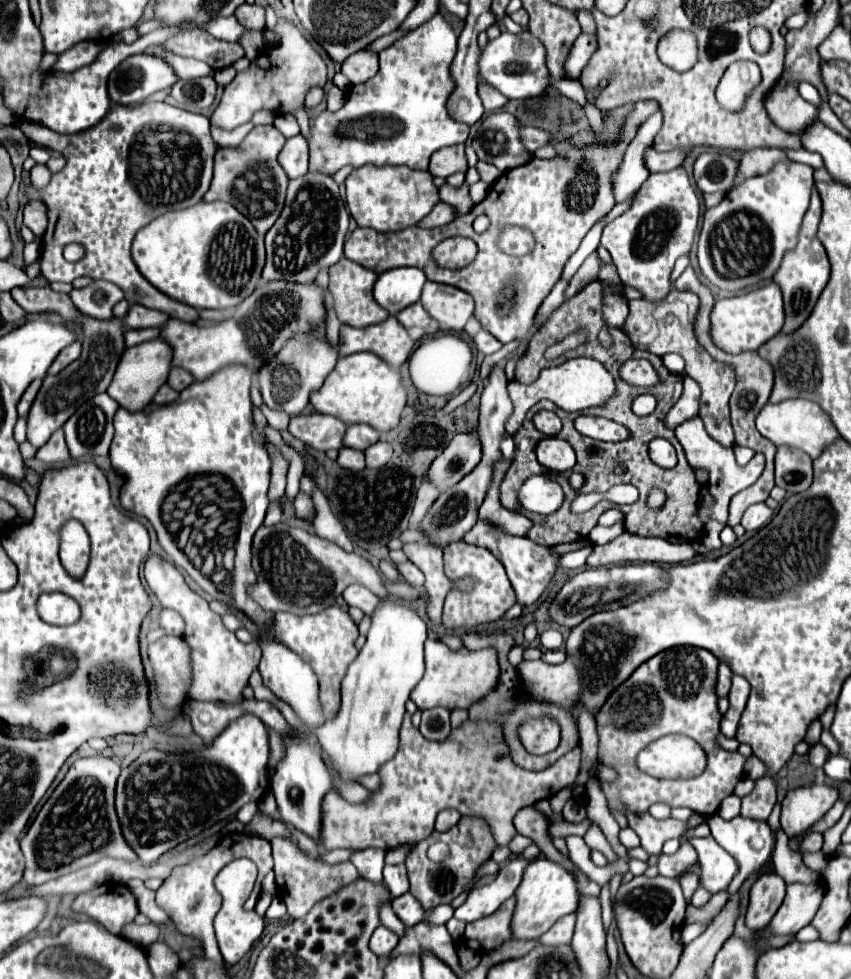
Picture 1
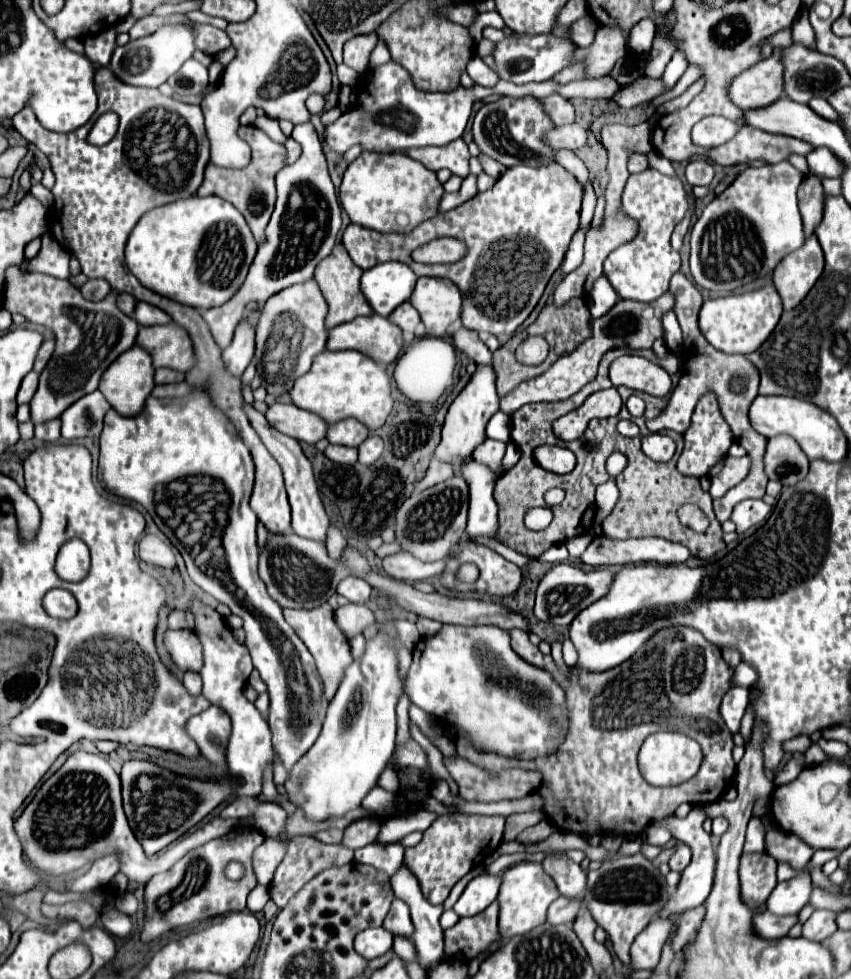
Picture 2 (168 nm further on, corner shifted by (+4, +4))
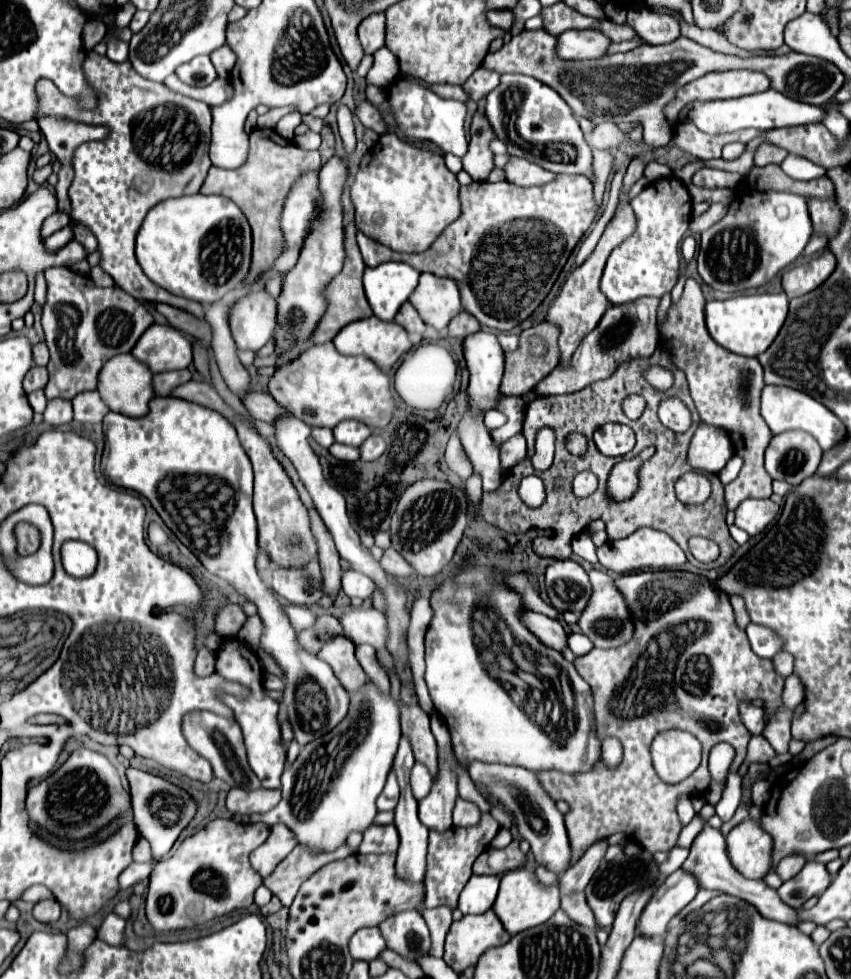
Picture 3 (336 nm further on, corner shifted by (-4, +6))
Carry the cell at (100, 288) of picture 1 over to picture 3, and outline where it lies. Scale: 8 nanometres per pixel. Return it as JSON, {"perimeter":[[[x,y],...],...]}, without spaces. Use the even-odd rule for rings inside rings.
{"perimeter":[[[94,266],[94,268],[90,270],[90,276],[92,276],[92,280],[94,280],[98,286],[114,286],[114,280],[112,280],[100,266]]]}

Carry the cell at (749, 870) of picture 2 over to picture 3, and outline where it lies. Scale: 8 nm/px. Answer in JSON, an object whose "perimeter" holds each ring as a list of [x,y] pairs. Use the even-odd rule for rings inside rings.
{"perimeter":[[[746,818],[726,836],[726,852],[732,866],[746,878],[760,880],[772,868],[772,838],[758,822]]]}

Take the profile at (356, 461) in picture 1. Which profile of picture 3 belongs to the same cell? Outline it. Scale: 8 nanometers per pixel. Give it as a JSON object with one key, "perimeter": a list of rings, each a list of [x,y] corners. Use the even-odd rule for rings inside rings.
{"perimeter":[[[334,442],[328,450],[330,450],[330,454],[332,454],[334,458],[338,458],[338,460],[348,460],[348,462],[358,460],[358,456],[360,456],[358,448],[352,448],[352,446],[346,446],[346,444],[338,444],[338,442]]]}

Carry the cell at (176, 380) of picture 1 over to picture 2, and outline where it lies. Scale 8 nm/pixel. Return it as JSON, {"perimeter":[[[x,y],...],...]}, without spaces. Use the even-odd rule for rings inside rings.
{"perimeter":[[[158,368],[156,370],[156,384],[170,384],[170,382],[182,382],[184,380],[184,372],[178,372],[178,370],[170,370],[170,368]]]}

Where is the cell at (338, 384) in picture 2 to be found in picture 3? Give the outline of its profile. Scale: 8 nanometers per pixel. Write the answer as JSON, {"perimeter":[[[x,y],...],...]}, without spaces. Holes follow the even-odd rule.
{"perimeter":[[[332,342],[308,346],[292,362],[276,366],[268,390],[280,406],[292,410],[292,414],[308,426],[334,428],[342,420],[358,420],[382,430],[388,426],[394,410],[390,378],[370,358],[344,356]]]}

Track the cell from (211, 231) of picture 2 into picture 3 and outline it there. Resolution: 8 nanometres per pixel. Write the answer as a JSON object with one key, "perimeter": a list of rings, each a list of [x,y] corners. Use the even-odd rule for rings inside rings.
{"perimeter":[[[224,196],[166,198],[142,220],[136,234],[136,258],[154,284],[176,296],[212,304],[248,276],[252,258],[250,224],[242,210]]]}

